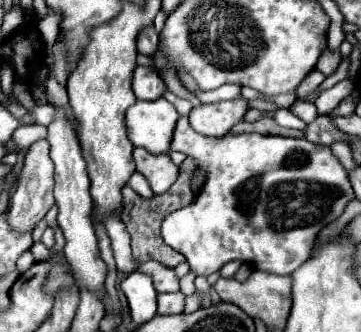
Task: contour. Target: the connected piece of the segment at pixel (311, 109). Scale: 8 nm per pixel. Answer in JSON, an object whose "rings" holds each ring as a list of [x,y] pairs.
{"rings":[[[296,99],[296,101],[290,105],[290,111],[292,111],[296,117],[300,117],[304,123],[312,123],[312,121],[318,117],[314,103],[308,103],[308,101],[302,101],[302,99]]]}

